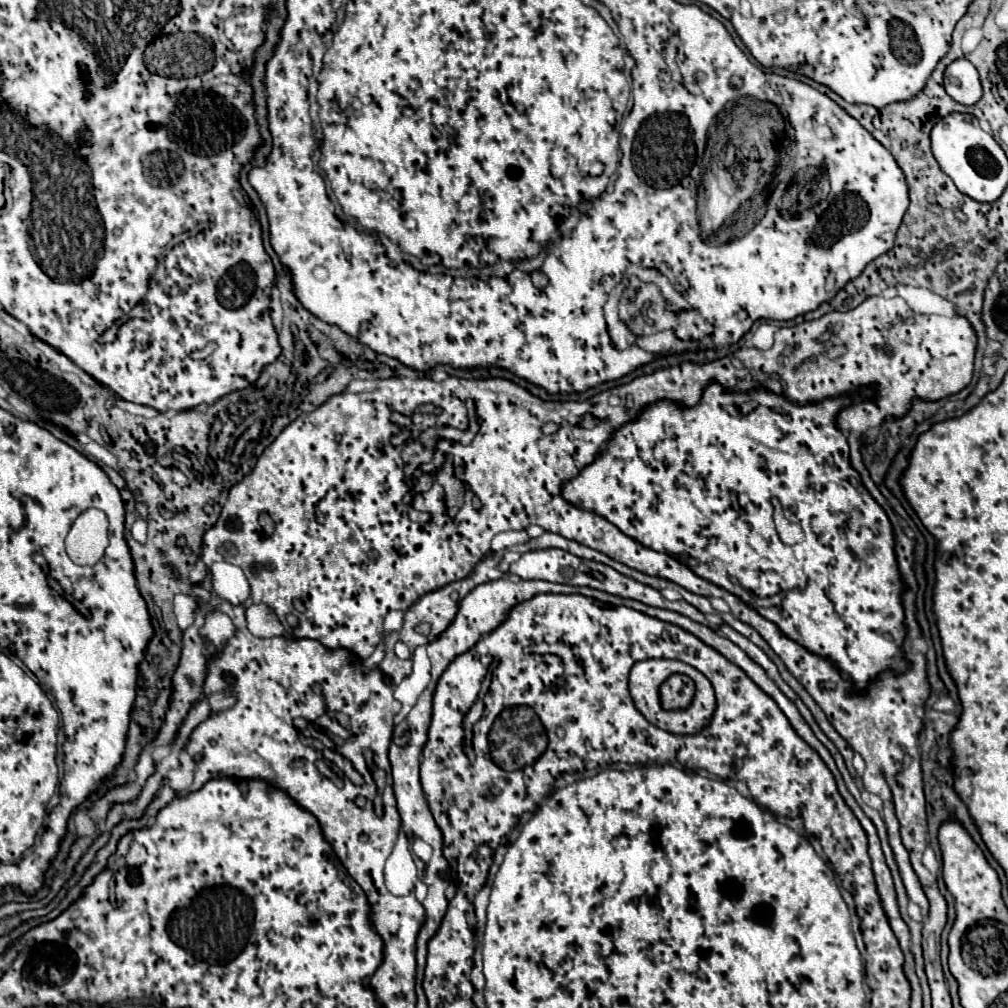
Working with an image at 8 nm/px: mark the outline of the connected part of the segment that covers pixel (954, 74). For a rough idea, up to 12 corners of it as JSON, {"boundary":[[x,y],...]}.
{"boundary":[[965,58],[947,66],[945,90],[955,102],[977,104],[979,74]]}

